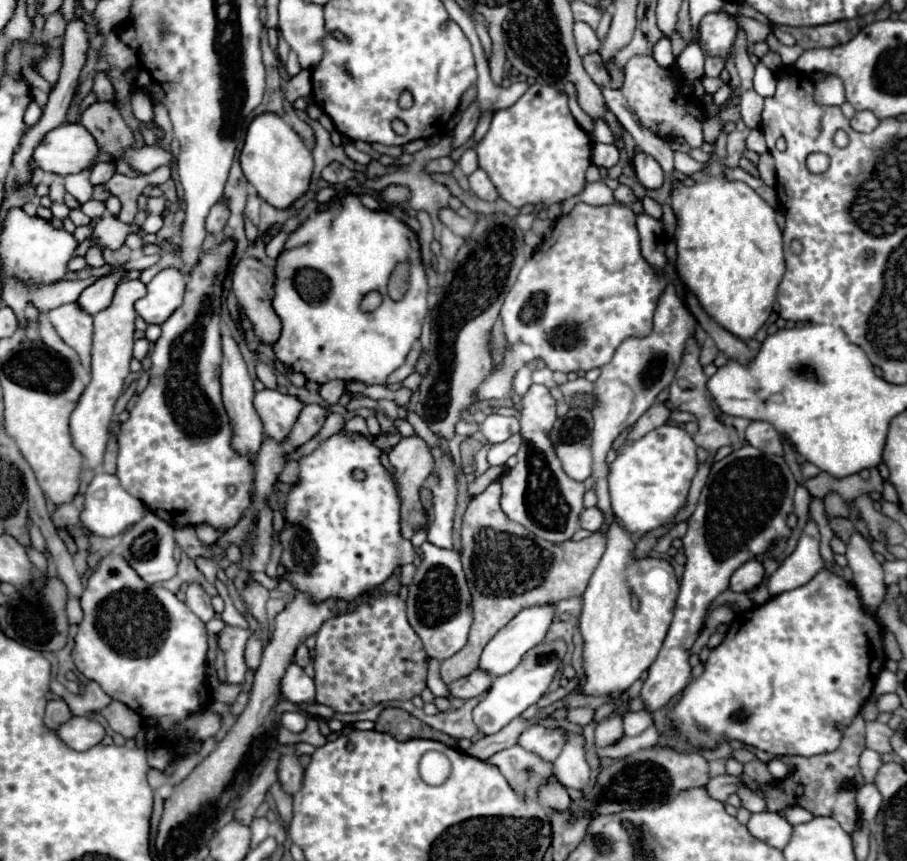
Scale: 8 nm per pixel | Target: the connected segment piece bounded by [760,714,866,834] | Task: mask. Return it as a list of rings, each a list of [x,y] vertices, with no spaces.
[[[858,714],[854,722],[844,730],[842,744],[828,754],[818,754],[812,758],[804,756],[784,756],[782,760],[790,766],[790,776],[784,782],[760,786],[768,792],[766,804],[770,812],[782,812],[788,806],[802,806],[814,816],[832,816],[840,826],[850,834],[856,828],[858,810],[856,810],[856,790],[864,784],[864,778],[858,768],[858,758],[864,750],[864,718]]]

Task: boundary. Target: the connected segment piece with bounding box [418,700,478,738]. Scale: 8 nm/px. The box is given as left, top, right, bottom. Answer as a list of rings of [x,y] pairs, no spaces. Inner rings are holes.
[[[468,700],[462,708],[458,710],[448,710],[448,712],[442,712],[442,714],[436,714],[436,716],[426,716],[422,712],[418,712],[420,720],[426,722],[428,726],[432,726],[434,730],[440,730],[448,736],[454,736],[454,738],[472,738],[478,728],[472,720],[472,710],[474,710],[476,704],[472,704],[472,700]]]

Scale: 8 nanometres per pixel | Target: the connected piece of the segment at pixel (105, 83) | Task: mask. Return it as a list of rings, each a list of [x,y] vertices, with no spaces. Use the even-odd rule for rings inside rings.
[[[98,72],[94,80],[94,94],[98,94],[100,100],[114,100],[114,88],[104,72]]]

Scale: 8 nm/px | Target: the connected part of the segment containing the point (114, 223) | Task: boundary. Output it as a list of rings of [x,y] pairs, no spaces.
[[[104,216],[92,226],[90,240],[92,240],[92,246],[98,246],[100,250],[104,248],[118,250],[130,232],[138,232],[138,226],[134,224],[128,226],[128,224],[122,224],[114,216]]]

